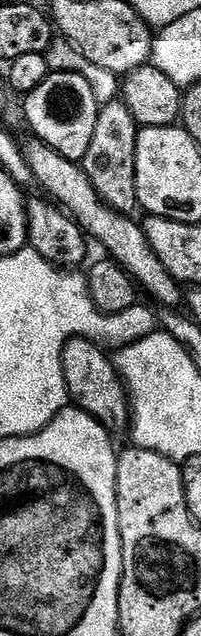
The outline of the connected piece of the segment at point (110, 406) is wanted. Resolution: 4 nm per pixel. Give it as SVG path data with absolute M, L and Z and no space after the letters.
M69 340L61 352L61 369L65 379L65 389L69 392L69 400L80 411L94 416L111 434L126 431L131 420L127 394L116 373L114 363L105 356L98 345L92 340Z

